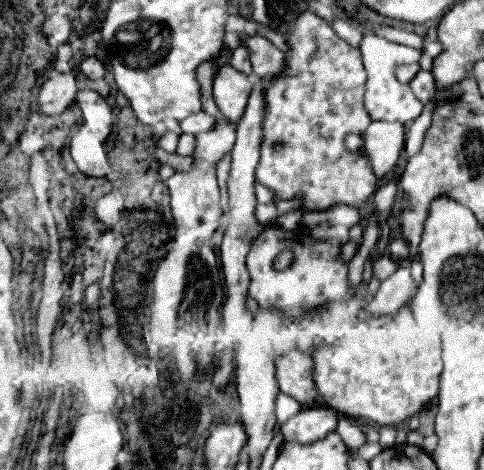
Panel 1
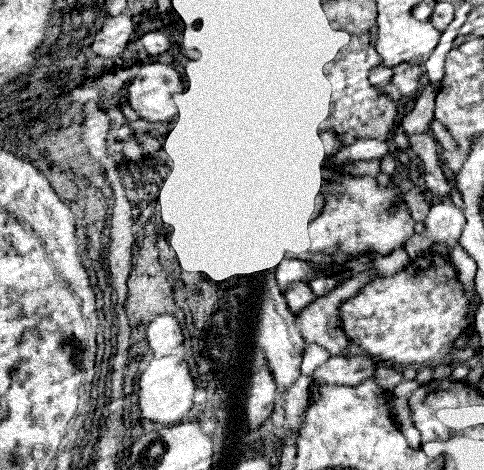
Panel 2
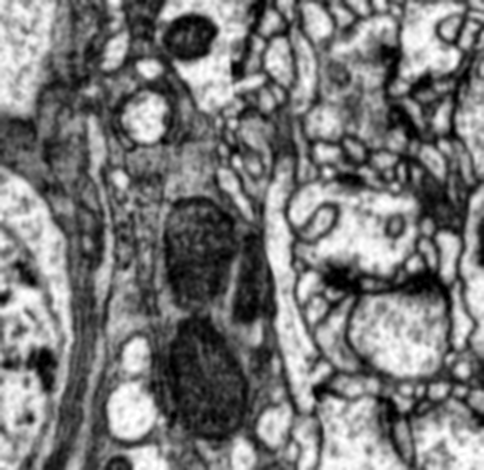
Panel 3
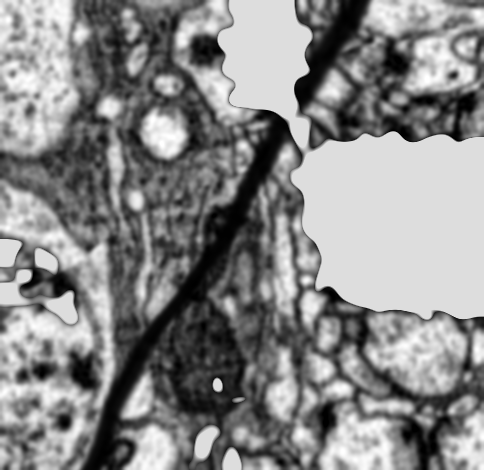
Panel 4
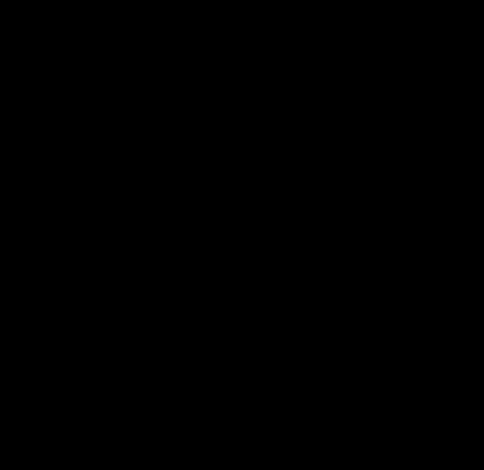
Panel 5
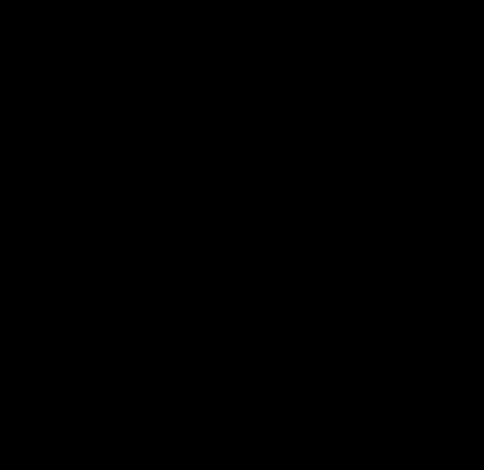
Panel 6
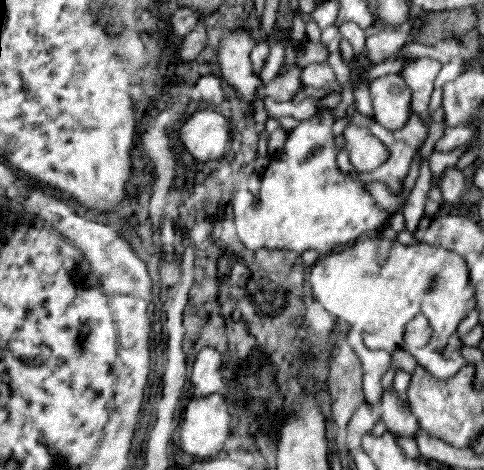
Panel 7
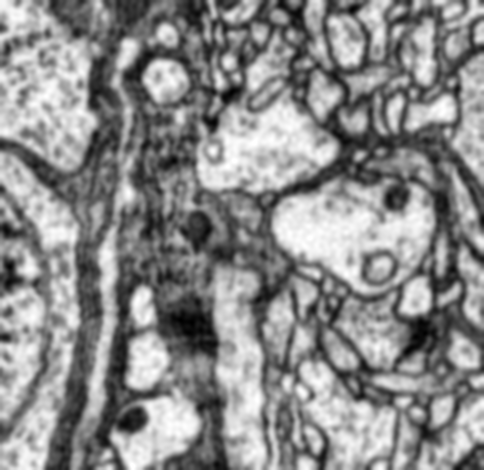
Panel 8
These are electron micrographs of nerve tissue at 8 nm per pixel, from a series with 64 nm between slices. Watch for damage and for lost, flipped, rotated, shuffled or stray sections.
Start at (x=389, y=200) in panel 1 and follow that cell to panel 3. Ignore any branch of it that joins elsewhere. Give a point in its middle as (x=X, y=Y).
(x=441, y=124)

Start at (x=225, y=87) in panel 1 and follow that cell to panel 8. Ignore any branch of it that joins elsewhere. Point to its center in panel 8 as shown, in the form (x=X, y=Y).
(x=325, y=94)

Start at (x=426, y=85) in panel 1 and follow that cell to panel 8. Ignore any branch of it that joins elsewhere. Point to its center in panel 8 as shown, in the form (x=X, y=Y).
(x=483, y=32)

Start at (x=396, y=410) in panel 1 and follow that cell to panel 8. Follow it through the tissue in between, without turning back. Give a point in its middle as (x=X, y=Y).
(x=372, y=327)

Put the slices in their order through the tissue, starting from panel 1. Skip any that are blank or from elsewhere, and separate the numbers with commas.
1, 2, 3, 4, 7, 8

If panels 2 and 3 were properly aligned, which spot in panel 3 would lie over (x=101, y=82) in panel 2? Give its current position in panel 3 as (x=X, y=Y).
(x=91, y=102)

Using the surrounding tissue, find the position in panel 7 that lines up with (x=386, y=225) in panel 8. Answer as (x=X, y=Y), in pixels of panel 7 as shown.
(x=426, y=291)

